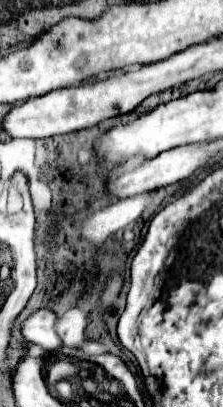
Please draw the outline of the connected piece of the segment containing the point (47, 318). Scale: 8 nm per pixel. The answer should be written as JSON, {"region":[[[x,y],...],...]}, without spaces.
{"region":[[[42,308],[34,312],[22,326],[22,334],[28,342],[38,344],[50,352],[56,352],[62,346],[60,336],[54,330],[56,324],[56,314],[48,308]]]}

